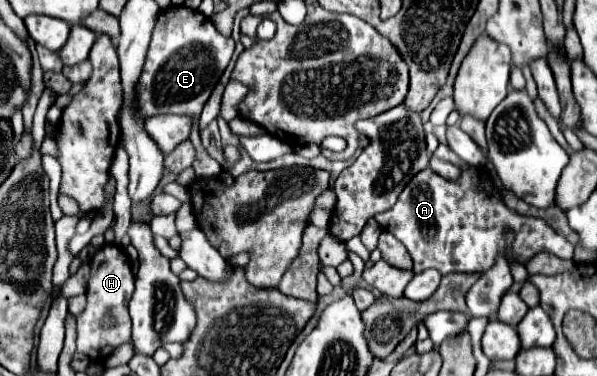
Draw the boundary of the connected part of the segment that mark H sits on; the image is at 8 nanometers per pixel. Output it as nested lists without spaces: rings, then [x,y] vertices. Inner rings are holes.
[[[105,244],[91,260],[91,278],[87,284],[87,308],[77,318],[77,350],[89,356],[91,360],[107,358],[117,346],[129,342],[131,320],[129,320],[129,296],[133,294],[135,276],[131,272],[129,256],[123,248],[115,244]],[[111,316],[113,326],[105,328],[103,318]]]

